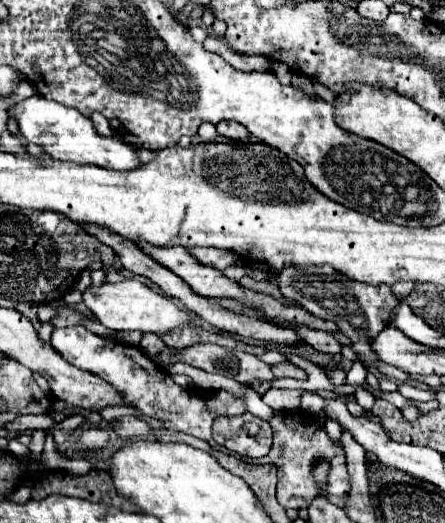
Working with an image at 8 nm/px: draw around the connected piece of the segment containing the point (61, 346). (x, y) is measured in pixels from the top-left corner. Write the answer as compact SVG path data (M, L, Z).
M70 326L70 328L56 328L54 334L52 334L52 348L56 352L62 354L64 360L68 360L72 366L84 370L84 372L90 372L98 378L102 378L104 382L108 382L116 392L122 394L122 400L126 406L132 406L136 408L140 414L148 416L148 418L158 418L166 430L178 430L178 432L184 432L190 436L200 438L204 442L208 442L212 448L216 450L222 450L222 452L236 456L241 459L239 454L229 451L226 447L220 446L212 440L212 422L220 416L240 416L244 412L248 412L246 404L242 398L226 392L226 390L216 390L216 396L214 392L206 392L206 390L196 390L196 388L180 388L172 378L170 374L166 372L158 372L156 364L140 350L140 348L134 348L134 346L124 346L124 344L118 344L114 340L108 340L108 338L100 338L92 332L88 332L84 326Z

